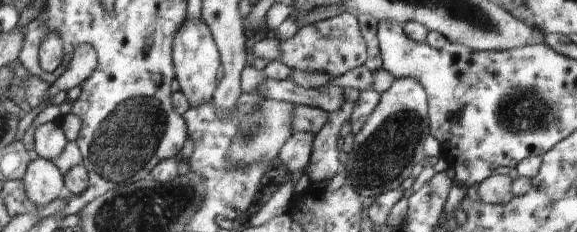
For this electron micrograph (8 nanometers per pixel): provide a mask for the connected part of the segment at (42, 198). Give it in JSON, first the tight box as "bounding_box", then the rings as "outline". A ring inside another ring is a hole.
{"bounding_box":[25,156,66,207],"outline":[[[42,156],[35,159],[29,167],[25,177],[28,197],[38,207],[48,207],[66,192],[66,176],[60,167]]]}

